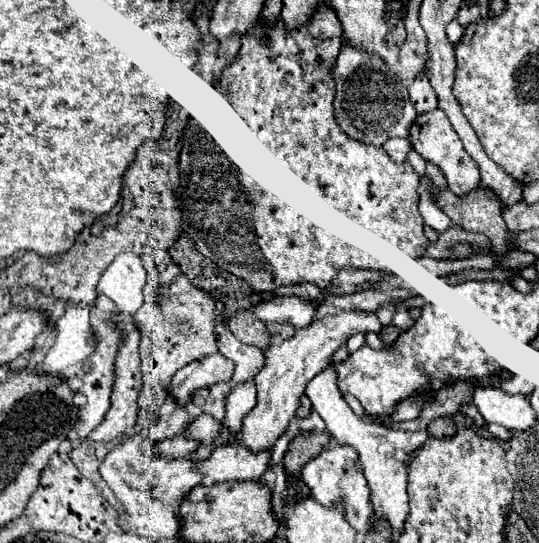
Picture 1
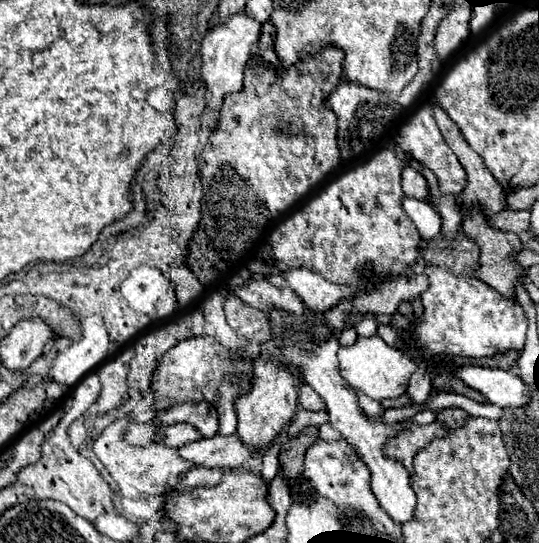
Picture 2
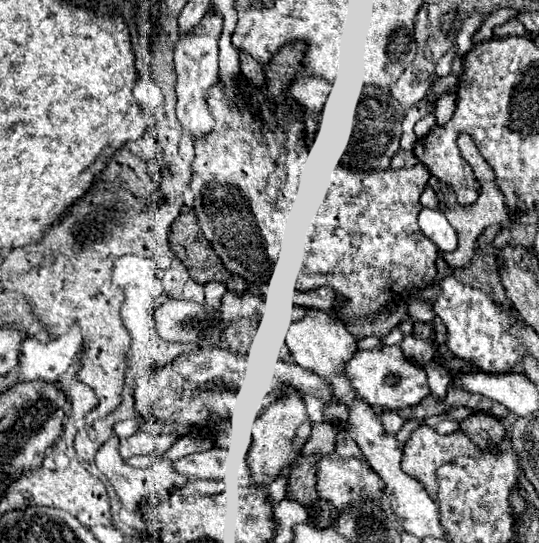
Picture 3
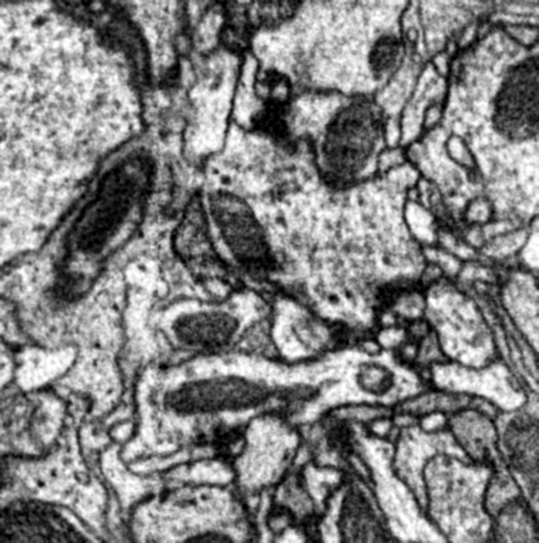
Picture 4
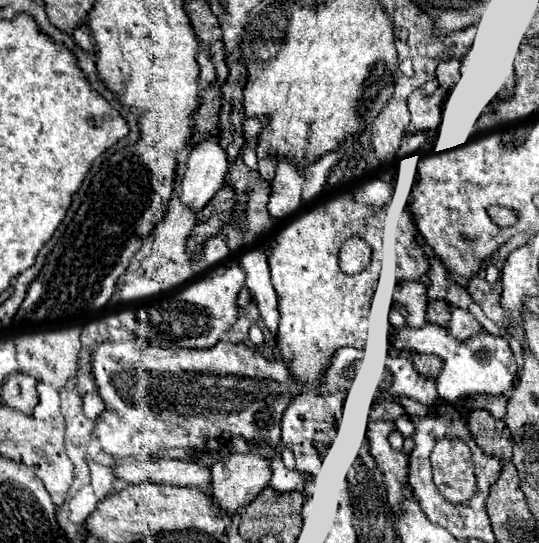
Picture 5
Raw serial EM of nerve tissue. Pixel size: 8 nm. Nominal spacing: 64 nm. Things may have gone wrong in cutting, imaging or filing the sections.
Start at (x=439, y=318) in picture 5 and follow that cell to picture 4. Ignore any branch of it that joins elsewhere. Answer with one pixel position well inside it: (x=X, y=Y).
(x=420, y=328)

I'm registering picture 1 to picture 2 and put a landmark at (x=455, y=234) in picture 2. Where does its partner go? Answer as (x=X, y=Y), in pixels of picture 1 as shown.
(x=465, y=236)

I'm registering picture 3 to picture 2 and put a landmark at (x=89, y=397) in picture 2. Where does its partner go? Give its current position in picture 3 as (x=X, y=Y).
(x=93, y=407)

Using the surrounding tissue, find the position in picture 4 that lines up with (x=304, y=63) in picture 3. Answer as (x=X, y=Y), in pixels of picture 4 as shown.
(x=319, y=66)

